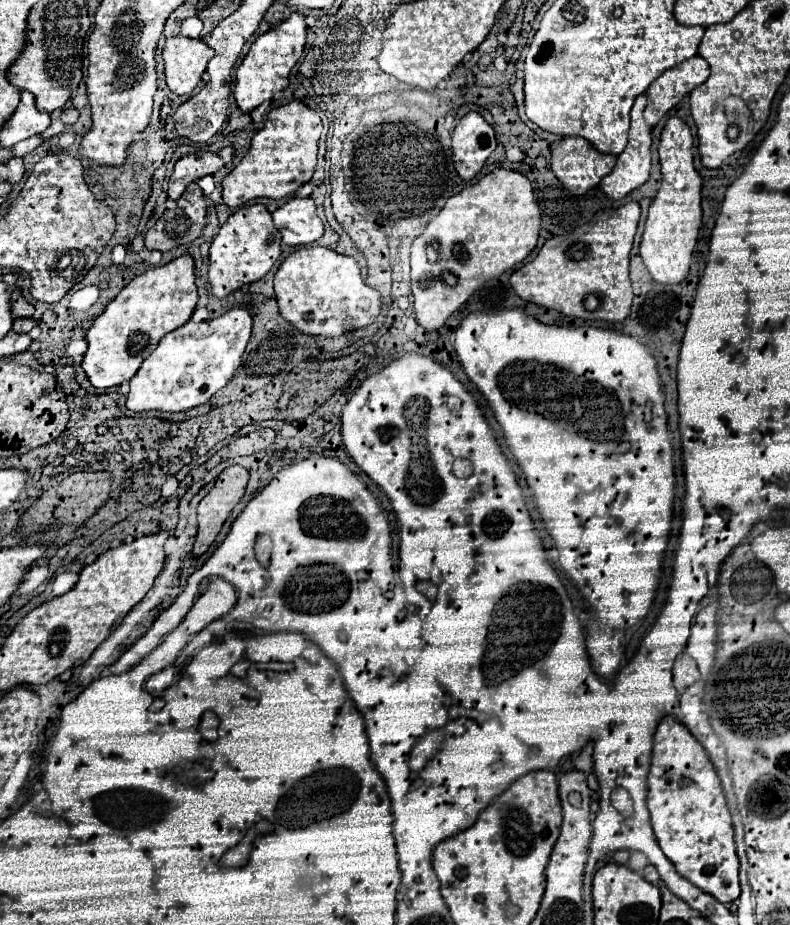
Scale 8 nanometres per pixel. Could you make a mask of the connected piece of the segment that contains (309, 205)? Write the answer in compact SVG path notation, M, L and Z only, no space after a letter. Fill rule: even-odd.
M291 198L273 212L273 222L287 246L305 246L323 236L323 222L315 212L313 198Z

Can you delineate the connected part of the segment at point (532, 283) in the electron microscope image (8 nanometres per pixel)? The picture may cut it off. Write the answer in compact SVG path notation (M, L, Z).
M631 200L625 206L613 210L605 220L599 220L591 226L585 234L571 234L571 236L553 236L543 244L539 254L523 264L519 270L511 274L511 286L527 302L555 308L567 316L583 318L583 320L607 320L607 322L621 322L629 316L633 290L629 280L629 252L633 246L633 236L637 232L637 222L641 216L639 202Z

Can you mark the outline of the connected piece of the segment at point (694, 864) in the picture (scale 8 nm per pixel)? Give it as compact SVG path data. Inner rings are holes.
M665 716L657 726L647 786L647 806L657 842L677 872L703 892L717 898L721 904L737 900L741 894L739 858L721 780L705 748L681 722L671 716ZM683 780L689 780L691 784L683 784Z

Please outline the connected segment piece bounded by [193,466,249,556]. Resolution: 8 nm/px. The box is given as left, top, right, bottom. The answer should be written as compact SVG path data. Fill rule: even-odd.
M229 466L225 468L213 490L201 500L199 504L199 534L193 546L193 554L201 556L209 550L209 546L215 542L223 522L229 518L237 502L245 494L245 486L249 480L249 472L243 466Z

